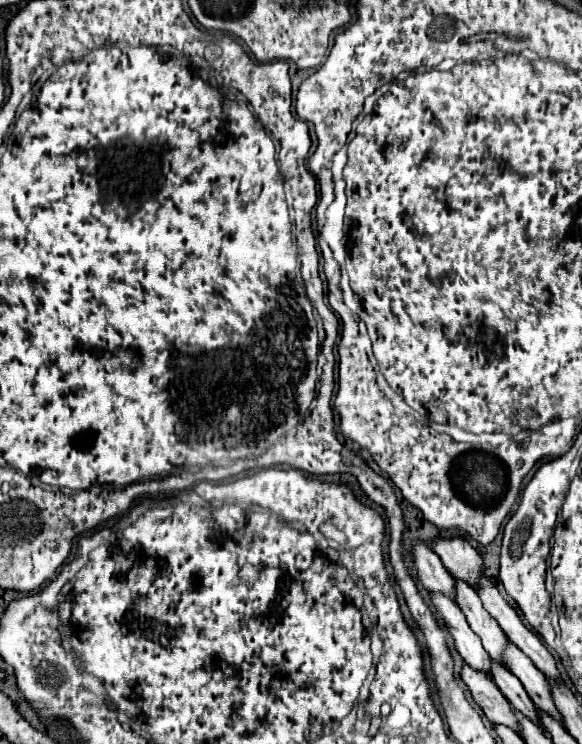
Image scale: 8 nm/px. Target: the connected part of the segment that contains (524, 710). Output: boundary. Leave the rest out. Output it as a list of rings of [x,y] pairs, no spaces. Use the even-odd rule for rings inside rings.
[[[491,660],[491,676],[493,682],[497,684],[497,688],[503,692],[503,696],[513,704],[515,710],[519,710],[521,714],[529,716],[533,722],[539,722],[537,712],[535,712],[535,704],[531,702],[531,698],[527,696],[523,684],[517,680],[517,676],[513,676],[501,662]]]

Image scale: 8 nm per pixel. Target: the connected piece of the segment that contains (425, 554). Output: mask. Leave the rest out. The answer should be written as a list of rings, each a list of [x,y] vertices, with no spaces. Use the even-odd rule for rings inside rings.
[[[415,542],[411,556],[413,556],[413,566],[417,570],[417,578],[425,588],[433,592],[443,592],[453,598],[455,580],[441,564],[441,558],[425,542]]]

